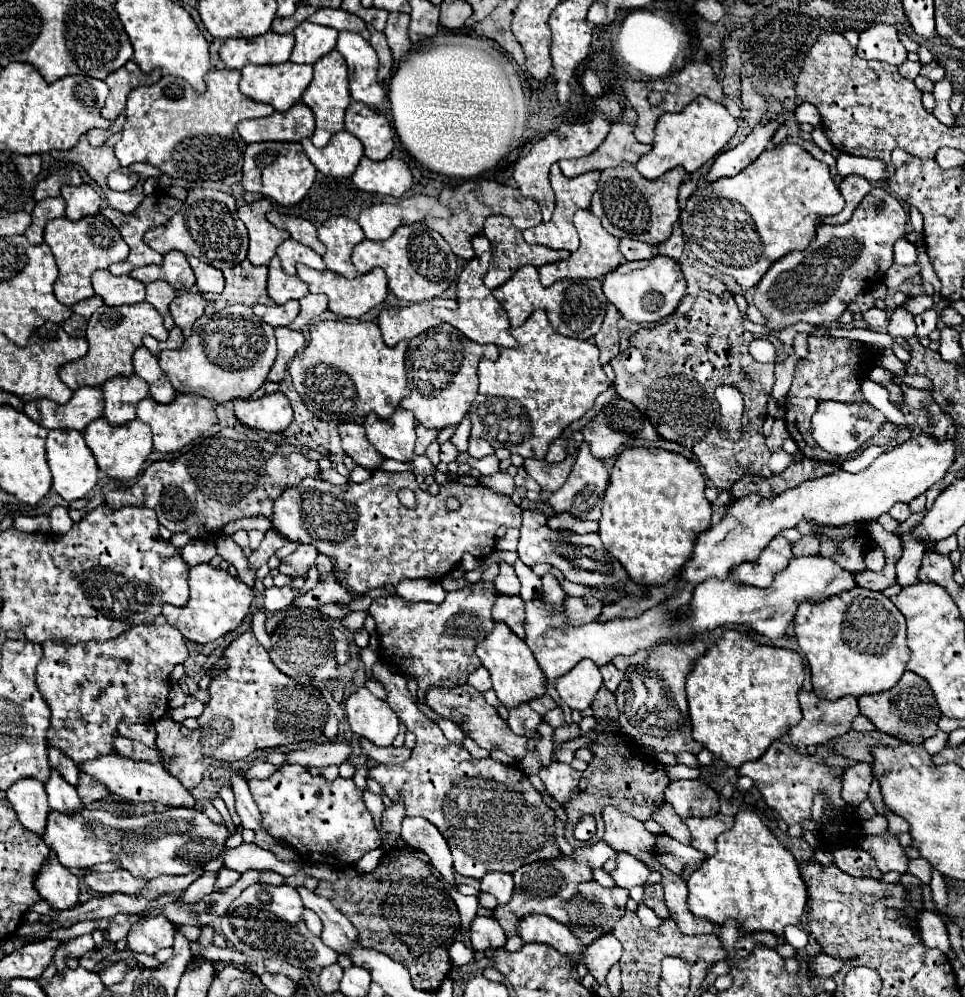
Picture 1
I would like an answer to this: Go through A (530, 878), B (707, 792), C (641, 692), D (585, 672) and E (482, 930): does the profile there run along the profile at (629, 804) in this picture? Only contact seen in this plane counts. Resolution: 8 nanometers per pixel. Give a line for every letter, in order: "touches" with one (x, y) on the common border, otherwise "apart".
A: touches (588, 845)
B: touches (666, 789)
C: touches (630, 737)
D: touches (594, 696)
E: apart

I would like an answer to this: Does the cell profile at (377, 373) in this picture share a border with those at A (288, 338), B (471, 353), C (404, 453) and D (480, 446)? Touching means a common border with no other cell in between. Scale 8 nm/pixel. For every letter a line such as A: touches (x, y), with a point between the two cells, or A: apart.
A: touches (294, 356)
B: touches (406, 376)
C: touches (379, 416)
D: apart

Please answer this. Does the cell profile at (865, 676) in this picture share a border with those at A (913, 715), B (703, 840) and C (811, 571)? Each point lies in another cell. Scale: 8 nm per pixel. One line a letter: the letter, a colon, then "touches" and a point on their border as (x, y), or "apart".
A: touches (883, 690)
B: apart
C: touches (820, 601)

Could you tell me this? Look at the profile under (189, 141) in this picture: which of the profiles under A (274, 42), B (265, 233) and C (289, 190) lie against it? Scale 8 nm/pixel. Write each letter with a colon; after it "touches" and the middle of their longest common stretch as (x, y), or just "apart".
A: touches (232, 68)
B: apart
C: touches (243, 158)

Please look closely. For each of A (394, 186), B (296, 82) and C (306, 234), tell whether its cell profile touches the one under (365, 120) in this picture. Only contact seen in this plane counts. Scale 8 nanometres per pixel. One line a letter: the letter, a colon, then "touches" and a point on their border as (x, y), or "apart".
A: touches (376, 160)
B: apart
C: apart

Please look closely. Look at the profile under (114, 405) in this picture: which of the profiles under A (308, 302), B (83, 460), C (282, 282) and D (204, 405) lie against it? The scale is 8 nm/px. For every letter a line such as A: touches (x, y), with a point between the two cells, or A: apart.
A: apart
B: apart
C: apart
D: touches (137, 405)

